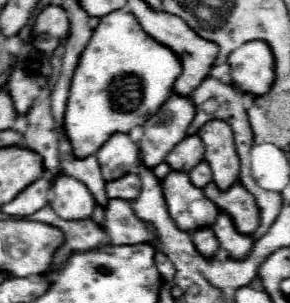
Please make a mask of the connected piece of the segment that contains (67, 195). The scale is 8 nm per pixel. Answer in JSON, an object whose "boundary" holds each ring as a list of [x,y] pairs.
{"boundary":[[[60,174],[52,182],[52,202],[50,206],[54,212],[64,220],[78,220],[78,218],[90,218],[92,208],[96,204],[94,196],[90,196],[90,190],[72,176]]]}

